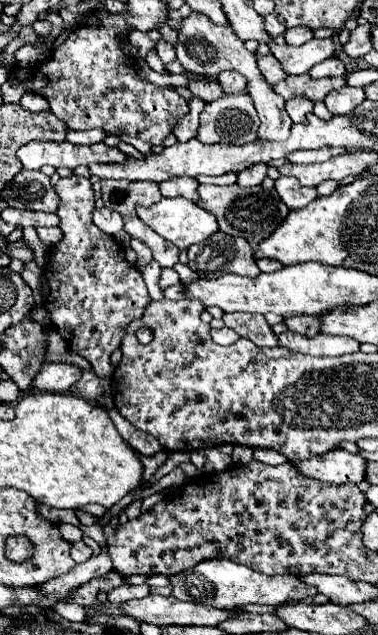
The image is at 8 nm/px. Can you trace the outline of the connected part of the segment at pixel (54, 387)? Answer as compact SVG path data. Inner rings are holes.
M47 363L43 371L39 371L39 379L35 379L35 391L51 391L63 393L73 383L81 379L81 369L69 363Z

